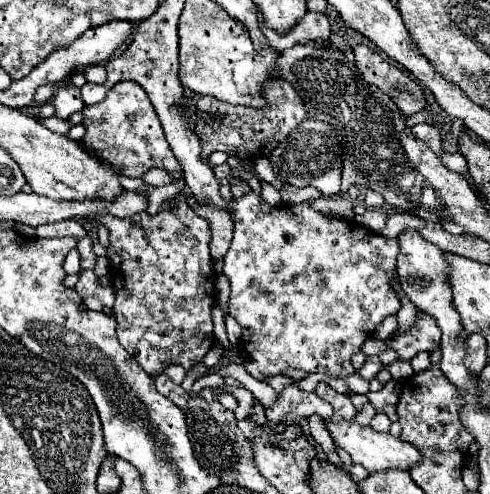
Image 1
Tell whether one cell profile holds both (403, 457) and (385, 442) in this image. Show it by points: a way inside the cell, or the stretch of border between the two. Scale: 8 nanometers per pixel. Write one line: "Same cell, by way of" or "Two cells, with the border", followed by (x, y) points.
Same cell, by way of (391, 454)

